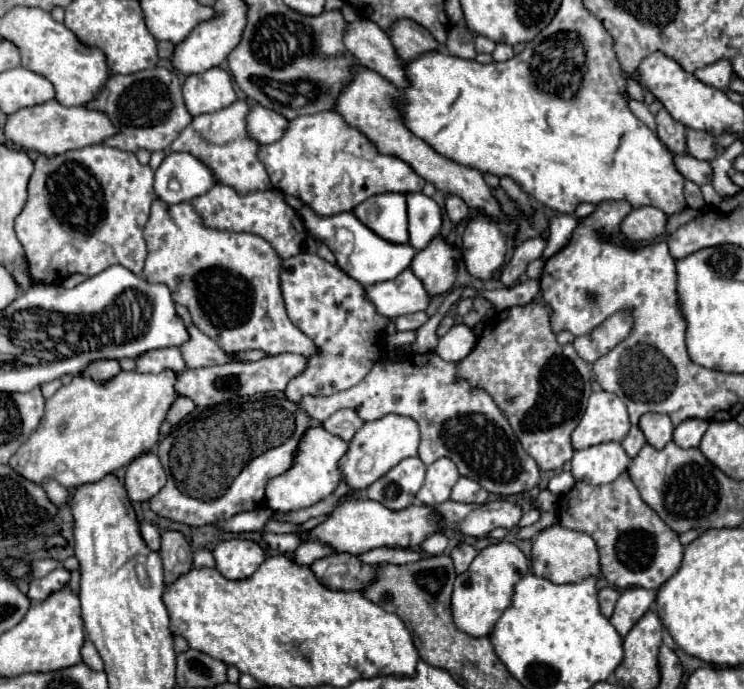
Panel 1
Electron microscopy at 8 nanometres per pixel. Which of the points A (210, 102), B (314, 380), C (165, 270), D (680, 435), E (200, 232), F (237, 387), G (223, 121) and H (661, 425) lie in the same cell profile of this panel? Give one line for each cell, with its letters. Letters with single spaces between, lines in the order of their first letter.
A
B
C E
D
F
G
H

